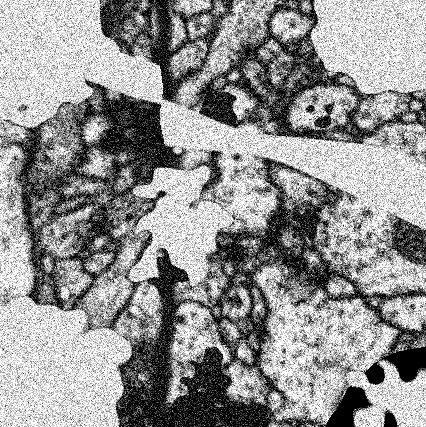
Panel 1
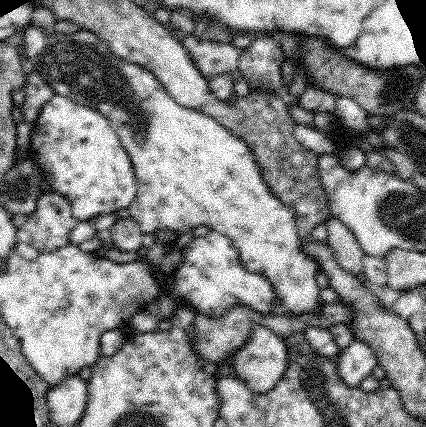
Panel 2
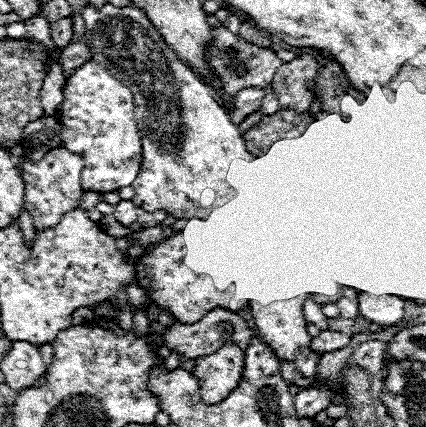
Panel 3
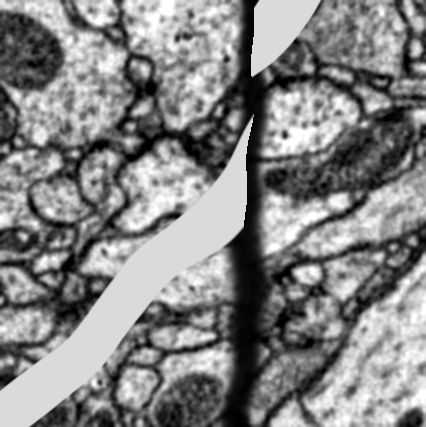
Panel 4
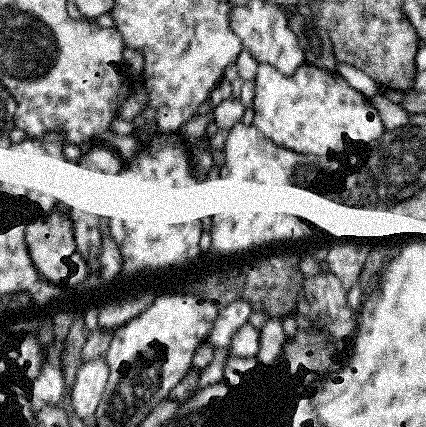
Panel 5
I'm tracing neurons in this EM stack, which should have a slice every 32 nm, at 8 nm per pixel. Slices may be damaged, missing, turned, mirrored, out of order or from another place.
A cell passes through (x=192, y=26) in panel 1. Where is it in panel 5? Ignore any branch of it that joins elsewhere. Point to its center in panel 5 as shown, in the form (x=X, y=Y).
(x=94, y=346)

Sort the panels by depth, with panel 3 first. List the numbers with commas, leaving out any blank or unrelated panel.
3, 5, 4, 2, 1

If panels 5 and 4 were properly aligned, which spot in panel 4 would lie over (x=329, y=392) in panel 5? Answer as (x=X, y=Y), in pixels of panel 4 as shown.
(x=316, y=385)

